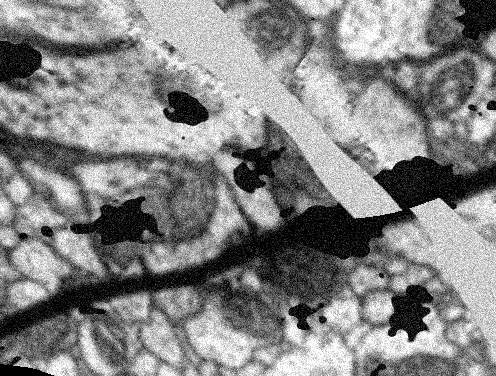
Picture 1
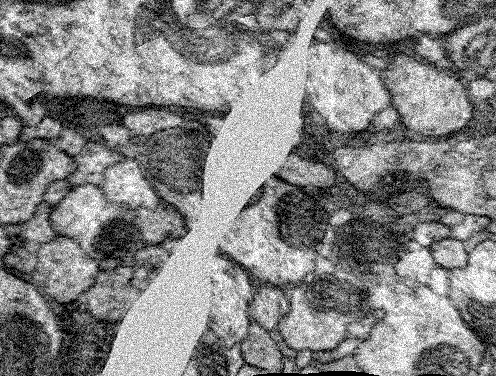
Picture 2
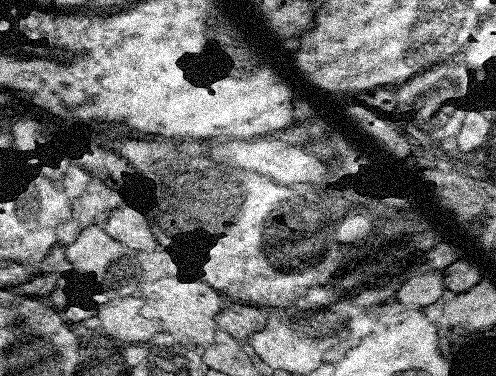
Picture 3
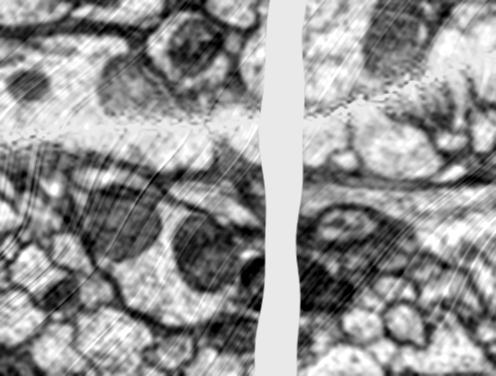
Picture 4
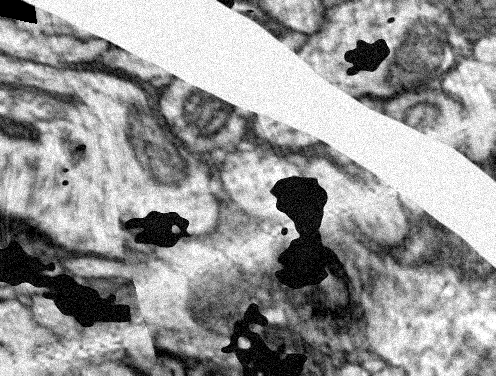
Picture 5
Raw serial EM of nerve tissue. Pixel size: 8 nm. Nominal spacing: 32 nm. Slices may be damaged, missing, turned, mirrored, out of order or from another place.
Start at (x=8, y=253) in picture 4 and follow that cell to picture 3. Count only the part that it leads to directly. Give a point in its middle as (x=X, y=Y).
(x=67, y=233)

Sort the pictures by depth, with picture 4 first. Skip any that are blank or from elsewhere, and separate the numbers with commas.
4, 5, 2, 1, 3

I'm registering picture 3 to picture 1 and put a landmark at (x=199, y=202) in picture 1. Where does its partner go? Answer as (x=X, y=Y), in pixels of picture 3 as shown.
(x=226, y=202)

